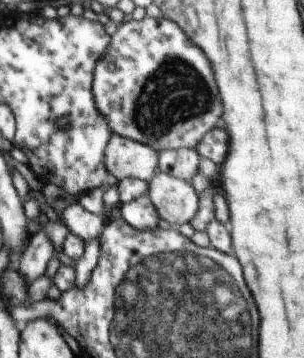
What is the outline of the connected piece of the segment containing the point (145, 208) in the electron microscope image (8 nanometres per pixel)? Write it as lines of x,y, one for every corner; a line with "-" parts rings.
146,193
130,203
119,203
118,206
123,220
135,230
146,231
158,227
158,212

